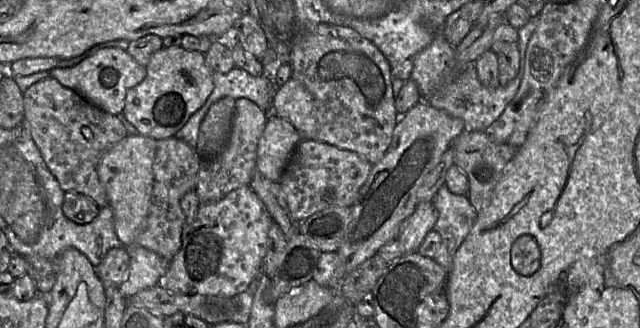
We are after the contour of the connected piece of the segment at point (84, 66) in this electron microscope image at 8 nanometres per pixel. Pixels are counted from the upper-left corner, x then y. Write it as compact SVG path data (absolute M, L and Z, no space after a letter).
M108 47L99 49L75 66L54 68L49 72L49 75L58 80L64 87L78 92L103 111L112 115L120 115L125 106L127 91L145 79L146 68L125 50L118 47Z

